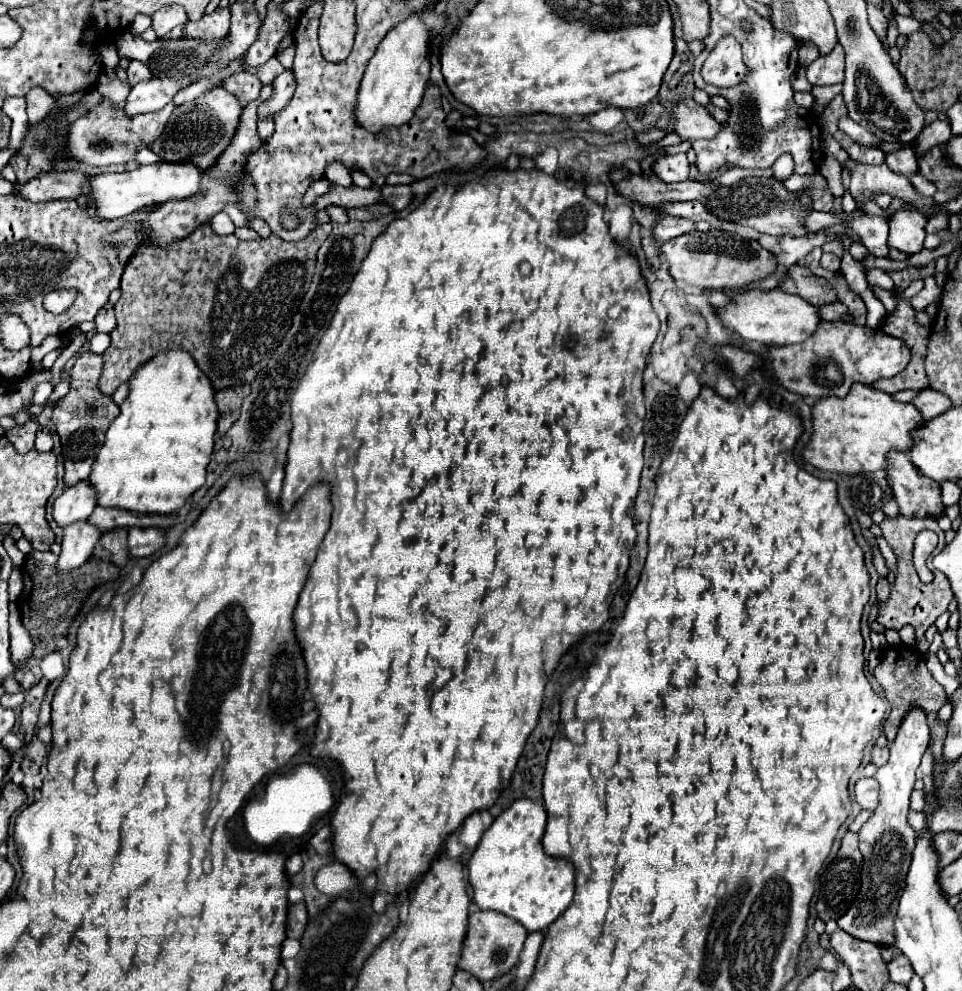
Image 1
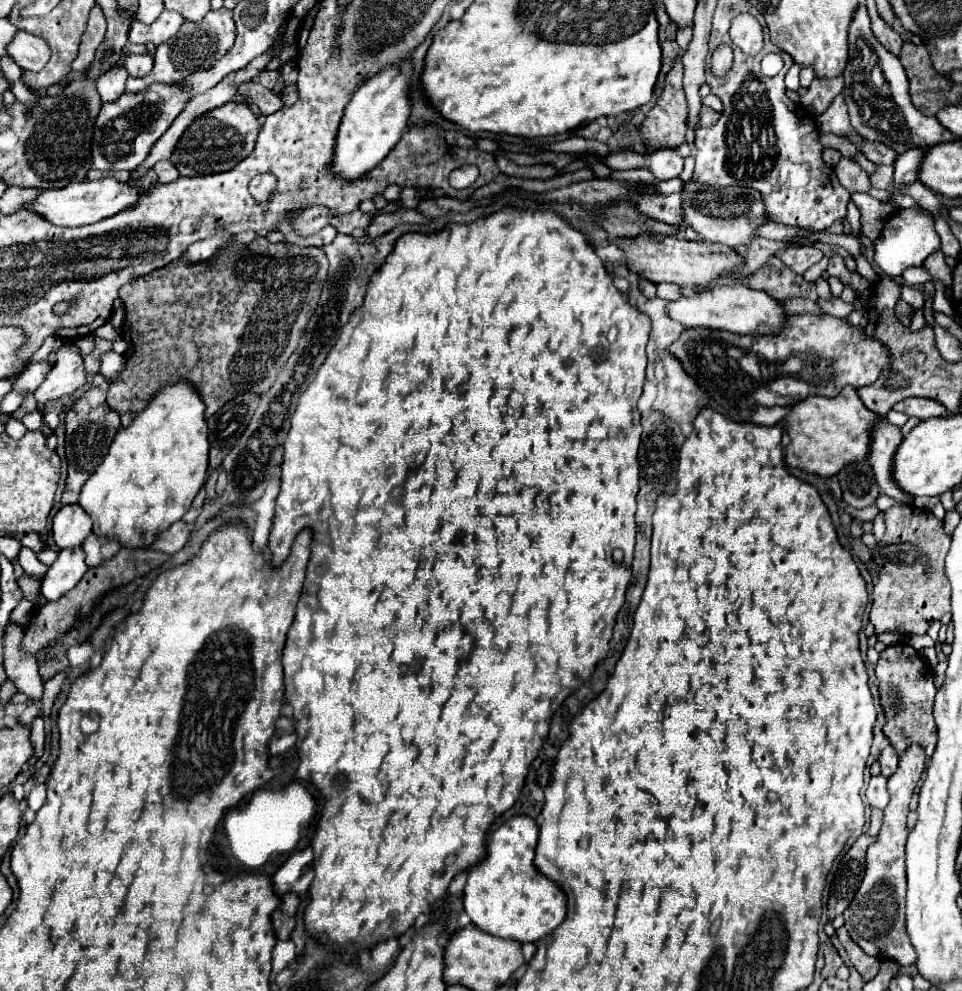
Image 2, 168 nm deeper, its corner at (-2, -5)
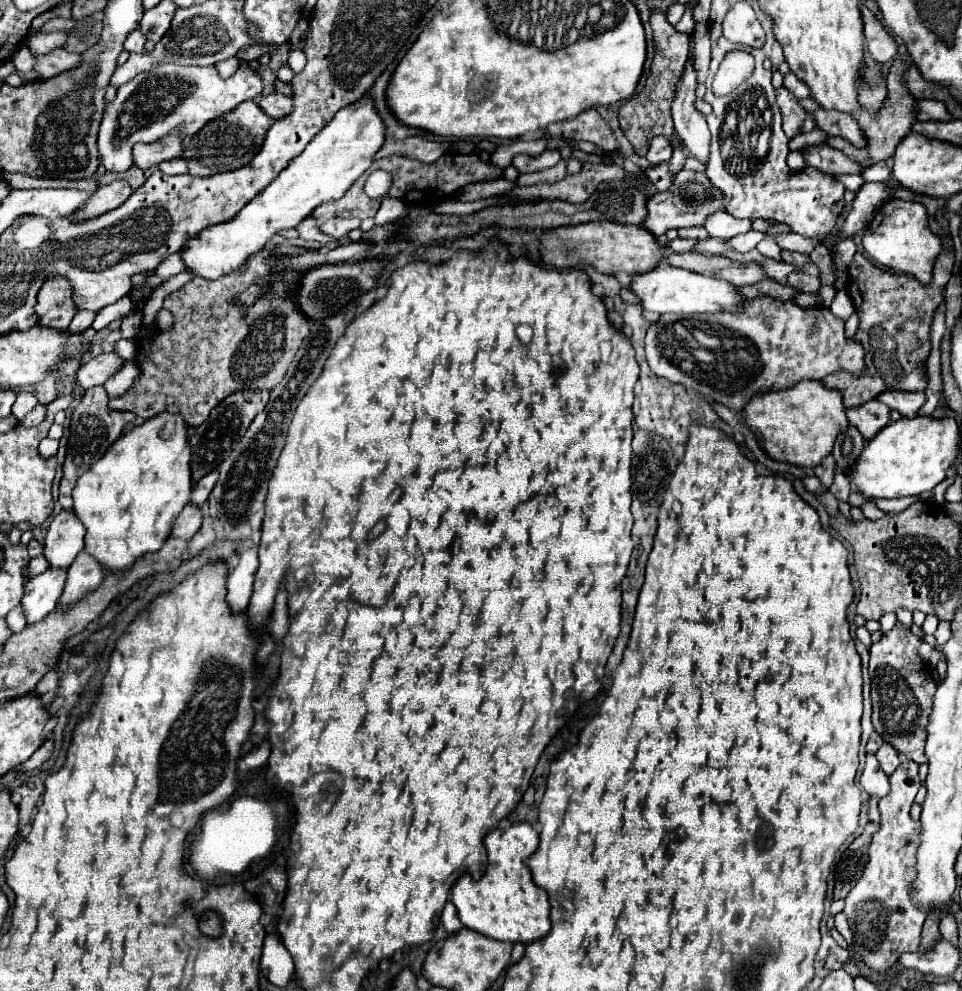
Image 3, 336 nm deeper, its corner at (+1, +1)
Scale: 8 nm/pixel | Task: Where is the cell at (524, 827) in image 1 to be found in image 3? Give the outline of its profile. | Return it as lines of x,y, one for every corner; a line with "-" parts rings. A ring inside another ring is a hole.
518,821
508,829
494,829
484,839
488,851
488,867
476,881
472,875
462,875
452,887
450,901
456,905
464,927
478,931
490,939
510,943
530,943
546,937
550,931
550,901
546,889
532,881
526,859
538,847
538,829
532,823

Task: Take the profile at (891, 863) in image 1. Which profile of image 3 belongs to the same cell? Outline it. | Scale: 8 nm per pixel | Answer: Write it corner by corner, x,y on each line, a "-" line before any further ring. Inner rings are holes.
902,761
898,765
898,769
890,775
890,793
886,797
880,799
880,829
874,833
872,843
870,843
870,851
868,857
870,861
866,863
866,869
860,877
860,881
856,883
856,887
852,887
852,891
846,897
846,907
844,913
848,917
850,923
850,931
854,935
854,943
852,949
856,953
862,955
864,963
874,969
874,971
886,971
890,969
900,953
904,951
916,951
920,945
920,931
926,919
926,913
922,913
920,909
914,909
910,897
908,897
908,889
910,889
910,881
914,879
914,853
916,847
920,843
920,821
912,821
910,819
910,805
914,803
914,797
920,789
920,779
918,779
918,765
914,761

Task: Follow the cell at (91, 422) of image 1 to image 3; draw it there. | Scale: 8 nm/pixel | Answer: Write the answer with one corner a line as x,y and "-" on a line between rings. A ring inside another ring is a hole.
100,385
100,387
92,387
84,393
84,397
80,399
78,407
74,409
72,417
70,417
70,433
72,433
72,445
70,449
66,451
66,461
64,461
64,477
60,481
60,495
58,495
58,501
64,509
72,509
72,489
78,481
80,475
84,475
94,461
98,461
98,449
100,449
100,457
102,453
122,435
122,429
126,423
134,421
136,415
134,413
128,413
128,411
112,411
108,409
108,395
106,395
106,389

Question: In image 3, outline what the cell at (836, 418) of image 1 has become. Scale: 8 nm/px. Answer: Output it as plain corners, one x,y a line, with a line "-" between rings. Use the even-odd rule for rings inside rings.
804,381
786,391
770,391
752,397
744,407
746,425
756,427
764,437
766,453
776,461
786,461
800,467
816,467
832,453
836,437
848,429
842,393
828,389
822,381

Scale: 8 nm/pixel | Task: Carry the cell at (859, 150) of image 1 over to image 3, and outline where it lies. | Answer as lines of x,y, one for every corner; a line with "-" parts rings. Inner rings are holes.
780,87
778,93
776,93
776,101
778,101
778,107
782,109
782,129
784,129
784,133
790,139
800,135
807,111
798,103
796,95
790,89

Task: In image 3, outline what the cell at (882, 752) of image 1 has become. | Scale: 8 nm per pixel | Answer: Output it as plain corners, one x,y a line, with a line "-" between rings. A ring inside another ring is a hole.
884,743
884,745
878,749
876,757
878,757
880,767
882,767
882,771
884,771
886,775
892,775
892,773
894,773
894,769
902,763
900,753
898,753
894,747
890,747
888,743

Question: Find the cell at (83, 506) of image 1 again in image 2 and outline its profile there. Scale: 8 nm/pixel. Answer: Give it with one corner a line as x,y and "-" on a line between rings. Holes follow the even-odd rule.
177,383
165,387
135,419
133,423
117,433
109,453
105,455
103,463
97,471
87,479
85,487
79,495
79,505
89,513
85,513
79,505
65,505
53,517
53,541
59,549
65,547
79,547
91,533
91,519
93,531
97,537
115,539
123,547
149,547
157,535
169,529
175,521
179,521
191,507
195,495
205,483
207,475
207,457
209,457
209,441
207,441
207,423
205,423
205,405
199,393
189,383

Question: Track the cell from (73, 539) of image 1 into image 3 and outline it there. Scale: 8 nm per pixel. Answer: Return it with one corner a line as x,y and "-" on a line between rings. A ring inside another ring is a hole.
46,569
44,573
26,581
26,593
22,597
24,613
30,623
46,617
58,603
66,585
68,569

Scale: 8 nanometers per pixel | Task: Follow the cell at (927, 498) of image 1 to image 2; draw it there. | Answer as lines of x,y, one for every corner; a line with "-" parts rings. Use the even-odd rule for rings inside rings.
879,419
877,425
873,425
873,445
869,447
869,463
873,467
877,485
881,487
881,491
901,503
909,501
911,497
905,495
893,481
891,477
891,461
893,455
901,443
903,435
899,431
899,427
891,425
887,419

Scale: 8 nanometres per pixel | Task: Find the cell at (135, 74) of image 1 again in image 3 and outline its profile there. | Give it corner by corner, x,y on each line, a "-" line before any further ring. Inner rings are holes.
140,29
132,31
126,41
124,41
124,49
128,53
144,53
144,43
146,43
146,37
140,33

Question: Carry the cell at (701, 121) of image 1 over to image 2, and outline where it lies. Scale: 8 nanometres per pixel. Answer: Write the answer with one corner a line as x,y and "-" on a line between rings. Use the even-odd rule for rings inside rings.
675,59
671,71
665,77
665,85
663,85
661,97
649,109
645,121
639,127
641,141
643,141
647,151
657,151
657,149
663,149
663,147
679,147
681,143
685,143
685,133
687,133
687,123
685,123
687,121
687,103
685,103
681,79
683,79
683,63
681,63
681,59

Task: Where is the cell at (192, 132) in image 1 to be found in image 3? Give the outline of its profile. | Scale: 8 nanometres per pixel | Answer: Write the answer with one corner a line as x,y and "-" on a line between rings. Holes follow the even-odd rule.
242,101
242,105
238,105
236,109
206,123
196,135
184,139
182,159
188,163
188,173
208,177
214,173
240,169
242,165
248,165
250,157
258,153
258,145
262,145
262,137
266,135
266,129
270,129
272,123
274,119
266,117
266,113
254,101

